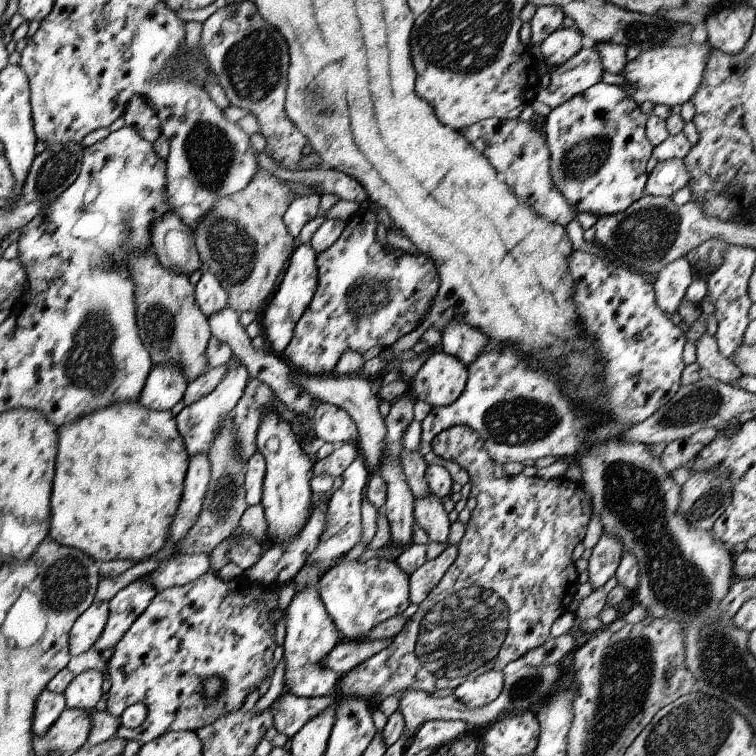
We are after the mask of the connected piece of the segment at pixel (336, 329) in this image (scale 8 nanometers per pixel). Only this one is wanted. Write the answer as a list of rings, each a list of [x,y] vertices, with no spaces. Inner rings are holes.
[[[366,203],[361,205],[360,208],[356,210],[356,214],[345,222],[345,228],[340,239],[336,240],[336,243],[332,244],[331,248],[328,248],[328,250],[317,256],[316,265],[319,276],[316,293],[314,294],[308,309],[302,314],[300,320],[298,320],[290,344],[288,344],[288,347],[283,351],[286,358],[290,360],[290,364],[300,372],[308,373],[310,375],[331,375],[333,374],[340,356],[346,350],[355,351],[360,355],[363,355],[374,346],[381,346],[382,349],[392,347],[400,338],[402,338],[402,336],[412,333],[419,326],[421,320],[424,319],[424,313],[428,309],[430,310],[428,307],[430,300],[435,298],[435,295],[438,293],[440,278],[436,266],[434,266],[426,256],[420,254],[420,252],[418,255],[404,253],[400,249],[397,249],[397,252],[387,252],[383,246],[381,247],[381,243],[377,240],[377,230],[379,230],[379,223],[381,221],[388,222],[388,220],[387,218],[382,218],[380,215],[376,216],[376,212],[372,212],[372,210],[368,210],[368,208],[365,207]]]

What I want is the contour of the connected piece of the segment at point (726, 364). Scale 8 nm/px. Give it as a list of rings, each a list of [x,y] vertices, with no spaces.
[[[707,333],[696,344],[696,355],[697,364],[703,372],[718,381],[735,386],[735,382],[743,376],[733,362],[719,352],[716,338]]]

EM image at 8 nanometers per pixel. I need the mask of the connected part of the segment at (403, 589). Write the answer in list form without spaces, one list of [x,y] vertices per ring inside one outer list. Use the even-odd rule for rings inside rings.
[[[345,557],[320,576],[316,588],[341,641],[358,643],[366,640],[373,627],[402,615],[409,607],[409,576],[400,569],[396,560],[375,557],[359,562],[360,558],[346,560]]]

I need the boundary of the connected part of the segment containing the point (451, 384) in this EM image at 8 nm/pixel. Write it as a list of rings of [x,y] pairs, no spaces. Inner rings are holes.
[[[436,349],[431,351],[409,385],[419,400],[438,408],[455,402],[464,391],[466,382],[467,366],[456,356]]]

